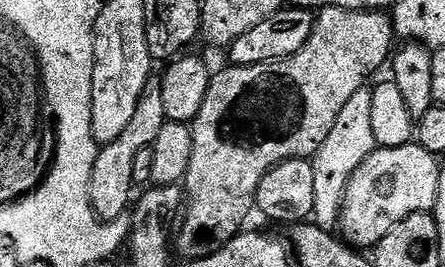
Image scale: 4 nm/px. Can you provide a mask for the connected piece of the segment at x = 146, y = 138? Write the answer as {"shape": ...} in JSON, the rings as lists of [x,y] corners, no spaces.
{"shape":[[[152,78],[147,81],[141,94],[141,102],[137,102],[137,114],[133,114],[133,122],[125,126],[125,131],[121,133],[121,138],[117,138],[117,142],[102,145],[97,154],[97,162],[93,162],[89,194],[93,210],[100,220],[116,220],[132,207],[131,191],[136,191],[137,188],[133,182],[133,161],[137,159],[137,154],[141,154],[141,150],[151,147],[157,134],[161,134],[161,126],[167,121],[165,106],[161,102],[161,83]]]}

